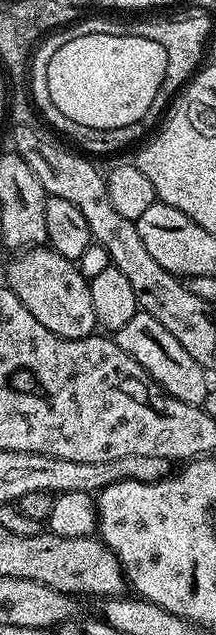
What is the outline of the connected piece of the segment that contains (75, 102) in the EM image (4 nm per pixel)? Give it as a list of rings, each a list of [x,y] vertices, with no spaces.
[[[90,29],[87,35],[77,35],[69,39],[48,61],[46,70],[46,88],[52,97],[52,105],[64,113],[76,125],[88,125],[92,129],[120,129],[124,125],[141,123],[146,118],[152,101],[162,91],[162,82],[166,79],[168,57],[164,45],[148,41],[148,37],[135,35],[113,35]]]

